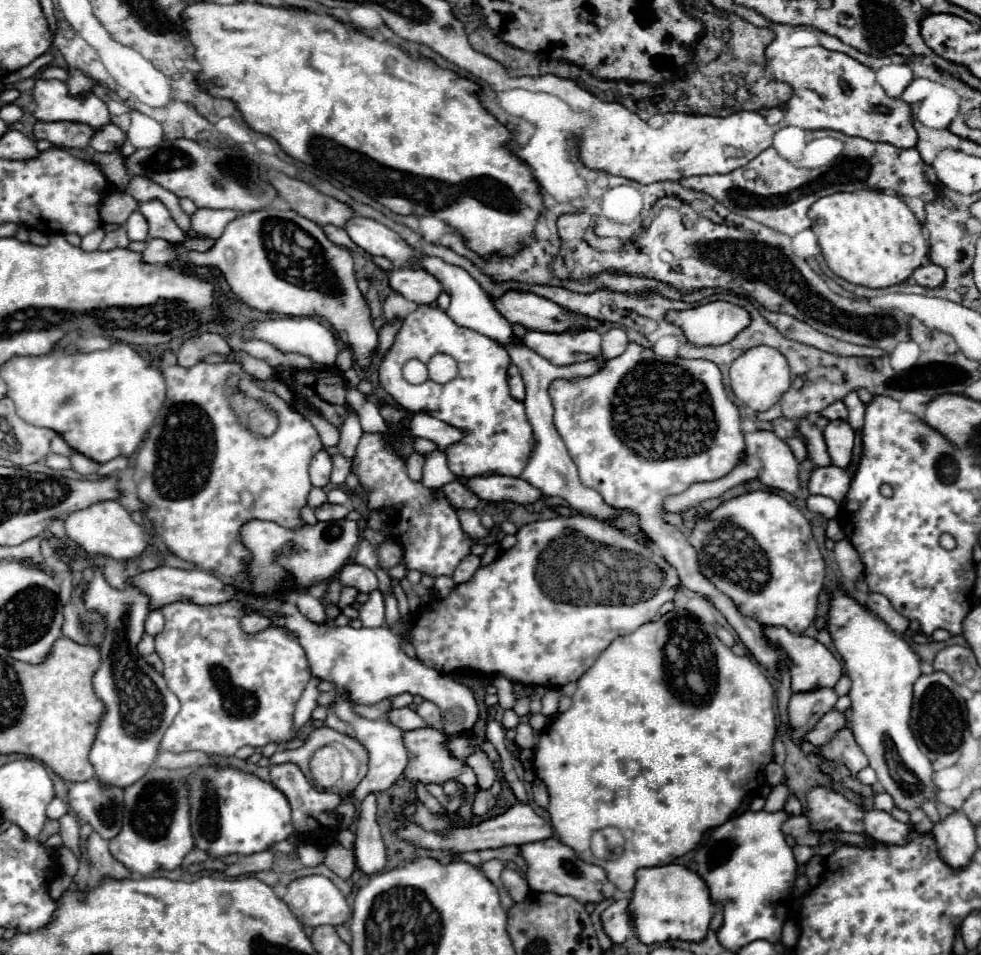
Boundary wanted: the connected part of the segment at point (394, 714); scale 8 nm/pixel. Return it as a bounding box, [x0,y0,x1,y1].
[386,708,426,730]

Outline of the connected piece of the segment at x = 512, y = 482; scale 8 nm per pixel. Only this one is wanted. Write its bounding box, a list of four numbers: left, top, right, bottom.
[464,474,542,504]

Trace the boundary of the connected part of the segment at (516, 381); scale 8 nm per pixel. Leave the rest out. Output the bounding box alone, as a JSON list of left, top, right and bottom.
[508,366,524,400]

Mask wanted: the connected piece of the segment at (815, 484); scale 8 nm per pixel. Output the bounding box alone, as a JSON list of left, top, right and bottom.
[808,466,852,504]

